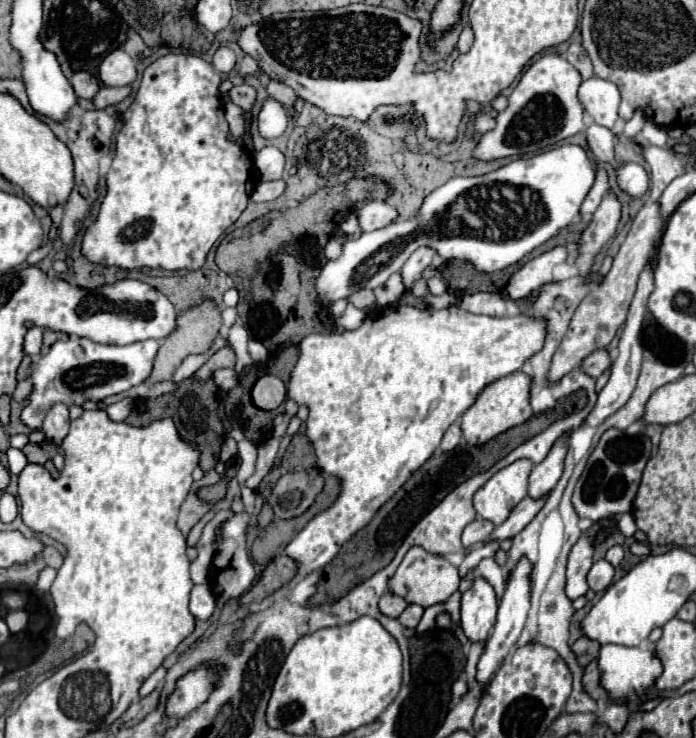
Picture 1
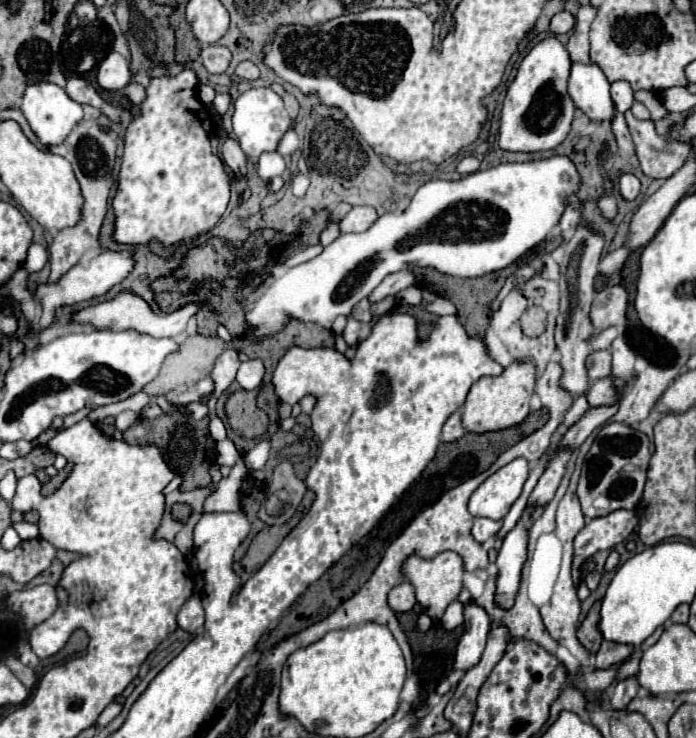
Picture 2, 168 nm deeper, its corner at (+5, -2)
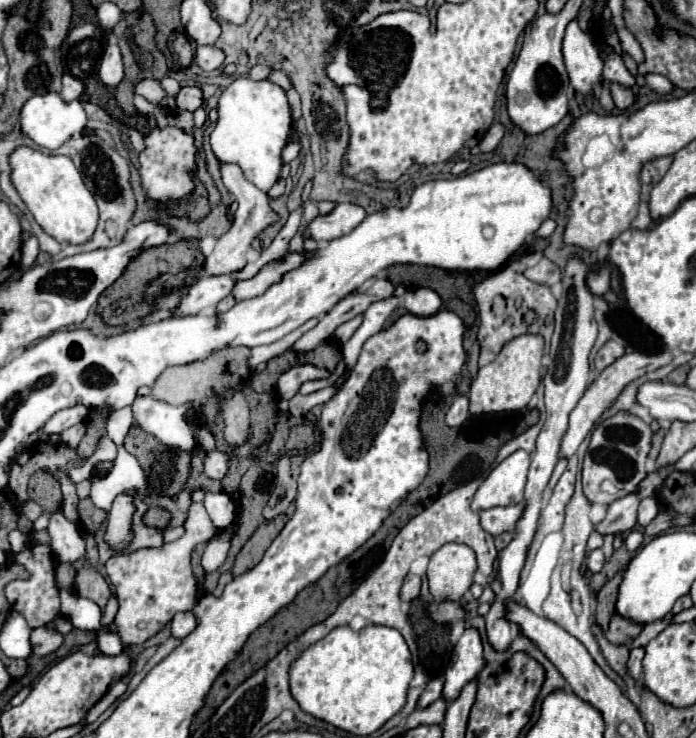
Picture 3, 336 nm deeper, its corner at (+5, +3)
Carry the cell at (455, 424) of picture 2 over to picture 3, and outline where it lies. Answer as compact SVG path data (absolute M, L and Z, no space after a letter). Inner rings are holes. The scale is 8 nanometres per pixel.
M456 396L448 414L446 414L446 424L448 426L462 426L466 420L470 418L470 412L468 412L468 396Z

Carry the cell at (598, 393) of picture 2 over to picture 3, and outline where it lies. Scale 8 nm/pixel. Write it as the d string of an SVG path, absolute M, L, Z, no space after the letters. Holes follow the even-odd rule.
M630 352L630 354L624 354L622 358L618 358L614 364L610 364L606 370L602 370L598 374L598 378L586 388L584 396L580 398L580 402L576 404L576 408L572 410L570 414L570 426L568 426L568 432L564 434L562 438L562 450L560 450L560 456L572 456L580 442L586 438L586 434L592 430L594 422L600 418L600 414L612 406L612 402L618 398L618 394L624 390L624 386L628 386L632 380L636 378L642 378L644 374L652 372L652 370L658 370L666 364L672 362L672 354L670 352L660 352L660 354L648 354L648 356L636 356L636 354L642 354L642 352Z

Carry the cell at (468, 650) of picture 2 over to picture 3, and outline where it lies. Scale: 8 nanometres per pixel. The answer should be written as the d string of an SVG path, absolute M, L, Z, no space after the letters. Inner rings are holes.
M470 628L462 634L462 638L458 640L458 644L452 652L452 660L450 660L446 674L444 674L442 698L446 702L452 702L454 698L458 698L462 688L468 682L472 682L480 674L482 668L484 668L482 640L480 640L478 630Z

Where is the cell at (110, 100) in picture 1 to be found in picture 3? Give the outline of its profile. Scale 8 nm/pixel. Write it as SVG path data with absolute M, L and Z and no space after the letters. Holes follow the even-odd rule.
M142 80L142 82L138 82L136 84L136 94L144 96L152 104L158 104L162 98L168 96L158 80Z

